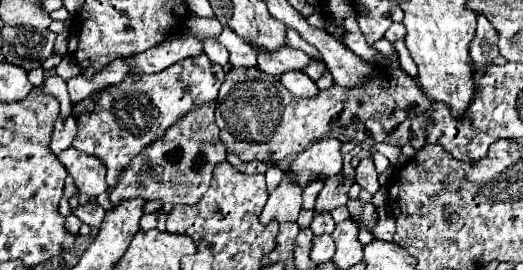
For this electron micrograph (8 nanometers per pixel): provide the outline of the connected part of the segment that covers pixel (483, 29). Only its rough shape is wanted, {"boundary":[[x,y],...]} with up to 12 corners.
{"boundary":[[479,16],[469,56],[477,68],[499,58],[495,28]]}

